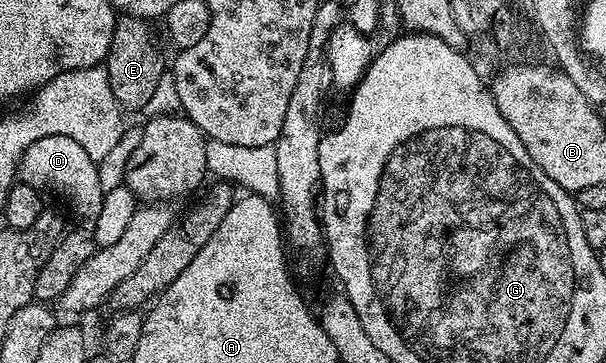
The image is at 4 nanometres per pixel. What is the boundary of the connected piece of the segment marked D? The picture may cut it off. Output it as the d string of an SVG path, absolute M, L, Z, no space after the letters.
M49 136L41 137L27 148L18 166L18 179L42 192L58 192L77 218L80 229L91 232L103 208L106 191L99 170L98 163L71 137Z

